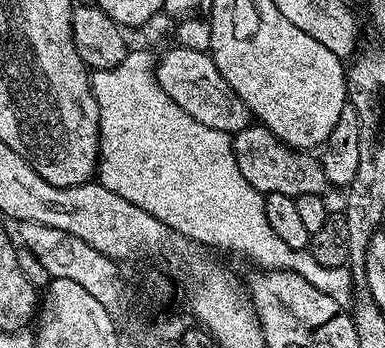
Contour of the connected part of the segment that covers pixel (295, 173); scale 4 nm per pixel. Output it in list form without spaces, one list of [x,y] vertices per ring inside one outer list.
[[[249,125],[232,135],[234,157],[238,161],[238,169],[242,169],[242,177],[254,185],[261,195],[270,193],[286,193],[297,195],[324,195],[330,187],[328,173],[315,154],[307,151],[296,151],[287,147],[270,129],[262,125]]]

